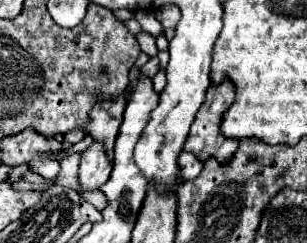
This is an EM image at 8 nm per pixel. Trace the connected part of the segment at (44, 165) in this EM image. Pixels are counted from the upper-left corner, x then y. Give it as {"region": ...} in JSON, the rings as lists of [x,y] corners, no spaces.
{"region":[[[34,159],[30,161],[28,165],[30,165],[32,171],[38,173],[46,179],[54,178],[61,169],[59,162],[51,159]]]}

